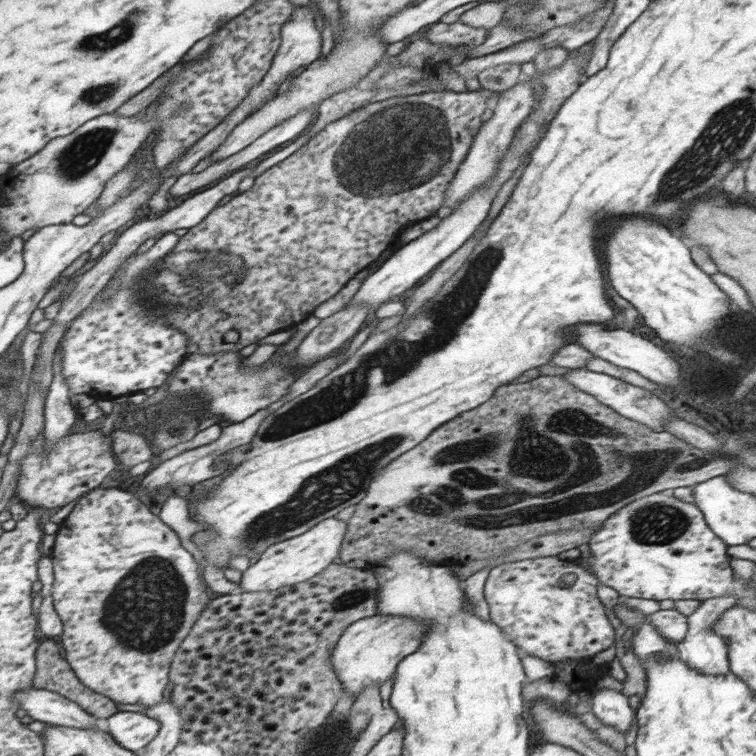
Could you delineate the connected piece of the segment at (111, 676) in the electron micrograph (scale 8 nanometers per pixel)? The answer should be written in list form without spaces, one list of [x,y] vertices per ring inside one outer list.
[[[108,482],[81,495],[59,517],[61,527],[56,533],[56,540],[50,556],[54,572],[54,583],[52,583],[50,596],[54,610],[60,615],[62,621],[62,634],[57,640],[65,659],[79,680],[95,693],[107,696],[117,703],[146,704],[148,707],[157,705],[164,699],[164,688],[170,680],[171,664],[176,650],[180,648],[184,638],[188,636],[188,631],[199,620],[200,613],[207,608],[208,601],[210,601],[210,596],[205,590],[206,582],[200,579],[198,564],[192,557],[192,553],[182,547],[178,534],[164,524],[159,515],[154,515],[136,494],[120,489],[114,483]]]

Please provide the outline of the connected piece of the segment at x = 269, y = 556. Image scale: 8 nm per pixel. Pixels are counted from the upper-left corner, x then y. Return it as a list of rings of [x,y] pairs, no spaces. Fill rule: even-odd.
[[[336,517],[325,518],[310,530],[294,538],[288,538],[268,546],[260,555],[260,559],[242,573],[239,582],[242,593],[270,593],[311,580],[318,576],[327,566],[332,565],[334,558],[340,554],[348,523]]]

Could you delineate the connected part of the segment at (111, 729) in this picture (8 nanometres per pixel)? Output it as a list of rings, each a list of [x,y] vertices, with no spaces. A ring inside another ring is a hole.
[[[118,711],[104,720],[106,731],[126,750],[145,747],[160,730],[160,721],[142,712]]]

